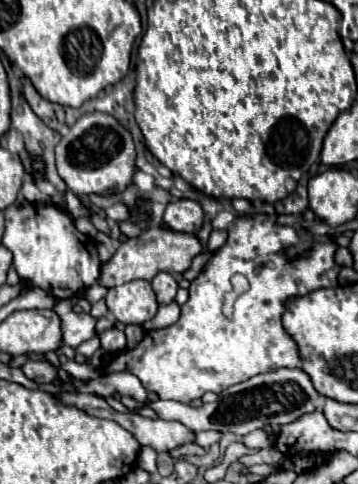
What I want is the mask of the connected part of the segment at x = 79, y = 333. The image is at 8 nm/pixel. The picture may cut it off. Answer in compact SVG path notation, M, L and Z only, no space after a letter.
M63 299L53 309L59 313L61 323L63 323L61 327L63 327L65 345L77 347L83 341L87 341L87 339L97 335L97 331L95 331L97 319L91 317L89 313L73 313L71 311L73 305L75 305L75 299Z

